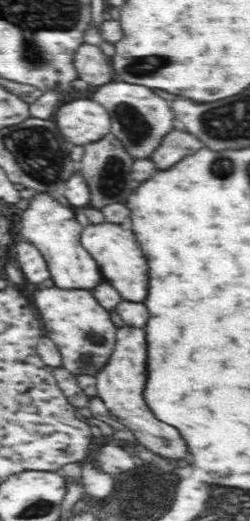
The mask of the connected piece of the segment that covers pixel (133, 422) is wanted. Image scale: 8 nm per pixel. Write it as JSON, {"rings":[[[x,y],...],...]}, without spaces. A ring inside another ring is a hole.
{"rings":[[[124,325],[116,329],[115,335],[116,342],[108,362],[95,374],[96,395],[104,401],[111,416],[116,417],[120,423],[130,429],[138,444],[164,458],[184,458],[186,448],[182,436],[176,432],[176,428],[168,428],[168,424],[160,424],[160,420],[156,420],[152,412],[148,412],[148,406],[144,404],[142,398],[144,360],[146,360],[144,330],[132,325]]]}

